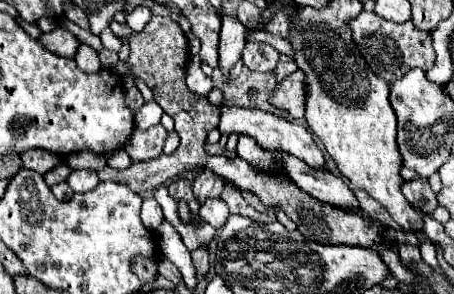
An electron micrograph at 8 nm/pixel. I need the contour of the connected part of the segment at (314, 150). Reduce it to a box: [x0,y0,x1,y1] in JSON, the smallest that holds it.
[218,108,328,170]

